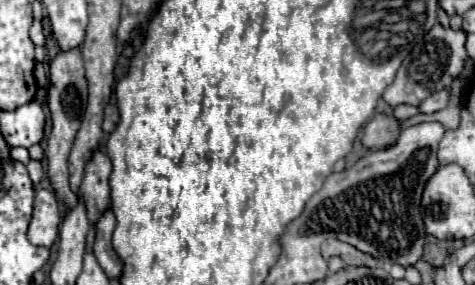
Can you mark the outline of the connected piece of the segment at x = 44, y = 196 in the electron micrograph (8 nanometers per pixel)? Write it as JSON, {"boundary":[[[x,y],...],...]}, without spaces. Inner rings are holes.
{"boundary":[[[38,190],[34,198],[34,214],[28,228],[28,240],[34,246],[50,248],[58,238],[58,226],[60,226],[58,222],[60,222],[60,210],[54,192]]]}

